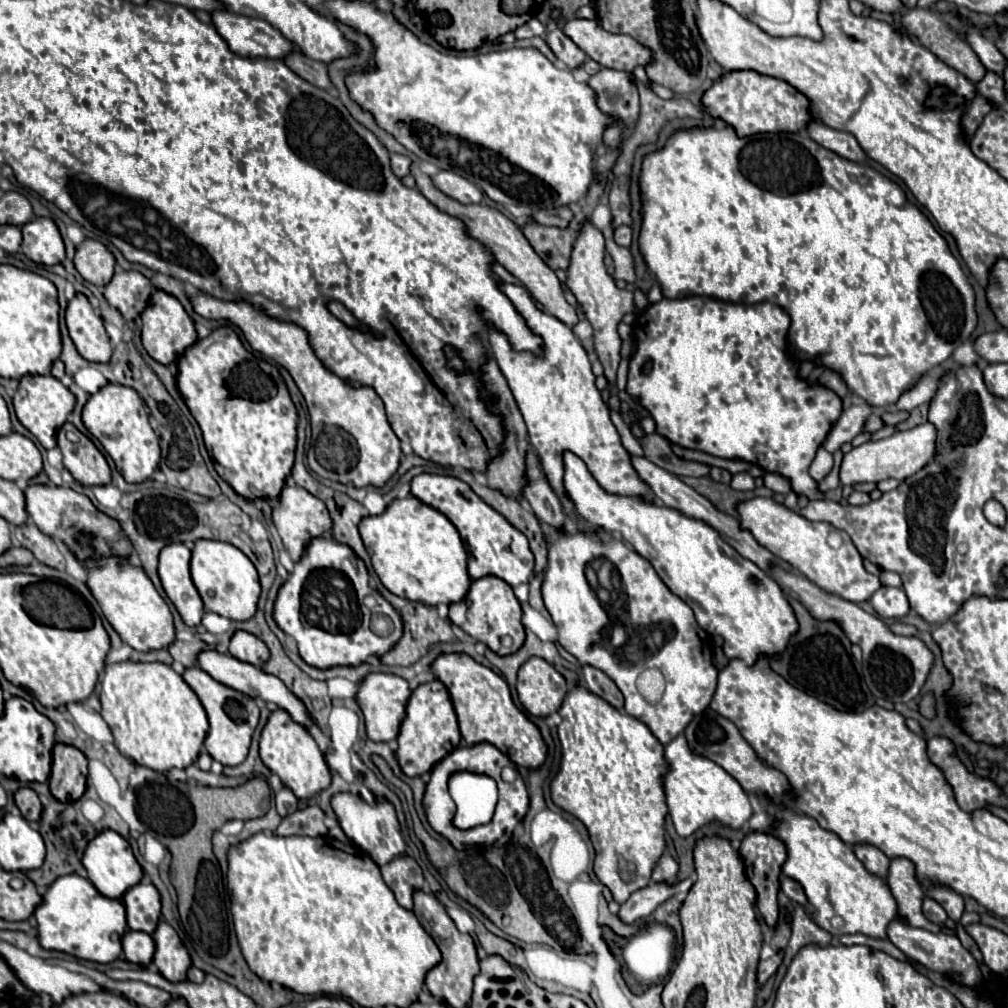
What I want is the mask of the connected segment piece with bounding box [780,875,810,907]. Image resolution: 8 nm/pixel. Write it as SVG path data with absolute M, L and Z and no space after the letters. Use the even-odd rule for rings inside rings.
M782 875L782 877L780 877L780 889L788 895L790 901L800 903L802 907L808 907L808 905L810 905L808 899L806 899L806 895L804 895L804 889L802 889L802 885L800 885L798 881L794 881L794 879Z

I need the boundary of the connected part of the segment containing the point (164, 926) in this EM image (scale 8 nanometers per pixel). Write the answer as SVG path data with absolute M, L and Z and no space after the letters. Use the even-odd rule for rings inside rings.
M160 919L156 931L152 933L154 941L156 941L156 953L154 953L154 965L158 967L158 971L174 981L180 983L186 979L186 973L192 965L188 949L184 947L184 943L180 941L178 933L164 921Z

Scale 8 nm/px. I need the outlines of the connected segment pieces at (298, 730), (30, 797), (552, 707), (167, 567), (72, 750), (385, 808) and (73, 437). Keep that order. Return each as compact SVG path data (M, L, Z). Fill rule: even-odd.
M276 709L270 713L262 735L260 735L260 757L264 765L274 771L286 787L294 791L298 799L308 799L322 789L330 785L330 769L324 761L324 755L314 741L314 737L308 733L308 729L300 723L296 723L286 711Z
M30 787L18 789L16 795L14 795L14 801L16 801L16 807L22 811L24 819L28 819L28 821L32 821L32 823L38 823L38 821L40 821L42 803L40 803L38 795L36 795Z
M530 657L518 671L518 697L522 707L534 717L546 717L560 709L568 693L564 677L544 659Z
M182 543L166 545L160 551L158 575L182 621L190 627L200 625L204 603L190 579L190 549Z
M58 743L52 751L50 791L62 803L78 801L86 791L88 759L76 747Z
M336 793L332 797L332 809L334 809L338 823L340 823L342 831L346 833L346 837L354 845L364 849L376 865L386 865L388 861L392 861L394 857L404 853L406 847L404 847L404 839L400 833L400 823L398 823L394 805L386 797L376 797L374 803L370 805L356 793Z
M64 423L58 431L58 447L64 455L64 467L76 481L88 487L110 483L110 467L104 455L72 423Z

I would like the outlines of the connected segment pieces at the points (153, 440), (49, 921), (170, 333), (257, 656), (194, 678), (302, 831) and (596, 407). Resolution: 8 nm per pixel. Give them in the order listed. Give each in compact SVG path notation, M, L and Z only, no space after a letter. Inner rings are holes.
M108 383L96 395L90 395L82 411L82 421L90 435L94 435L106 453L114 459L116 469L128 483L140 483L148 479L161 459L161 450L156 433L150 427L148 413L140 395L124 385Z
M80 875L58 877L44 895L42 905L36 907L34 917L38 921L38 941L44 949L64 951L94 963L112 963L122 955L122 935L128 929L122 901L104 897Z
M154 291L146 311L142 313L142 345L148 351L148 355L162 365L178 363L186 347L192 347L196 341L198 341L198 335L196 335L194 323L184 311L184 307L172 295L164 291Z
M236 631L230 639L228 651L230 651L230 655L234 655L246 663L252 663L256 667L262 667L270 657L266 643L248 631Z
M188 667L182 677L192 687L192 691L198 695L198 699L202 701L202 705L208 713L210 729L208 729L208 735L204 741L206 751L212 755L212 759L220 761L222 765L242 763L248 755L250 739L252 739L252 733L254 733L254 729L258 725L258 717L260 717L256 701L250 699L248 695L242 695L240 691L234 691L232 687L226 687L226 685L214 681L200 667Z
M306 807L290 813L284 817L276 829L278 835L308 835L308 837L318 837L326 835L328 829L324 825L324 813L318 807Z
M500 283L500 289L514 303L516 311L524 317L530 331L542 337L540 351L514 351L506 335L488 323L488 343L502 375L508 381L508 387L518 403L518 409L526 421L530 445L540 457L542 471L550 481L552 489L560 495L562 505L572 511L572 501L566 497L562 487L562 453L568 449L578 455L594 475L594 479L608 493L616 495L636 495L648 499L648 487L636 475L630 455L620 443L620 435L610 421L606 403L600 397L600 391L594 385L594 373L590 369L588 355L572 329L556 319L554 315L538 309L530 293L522 285Z

